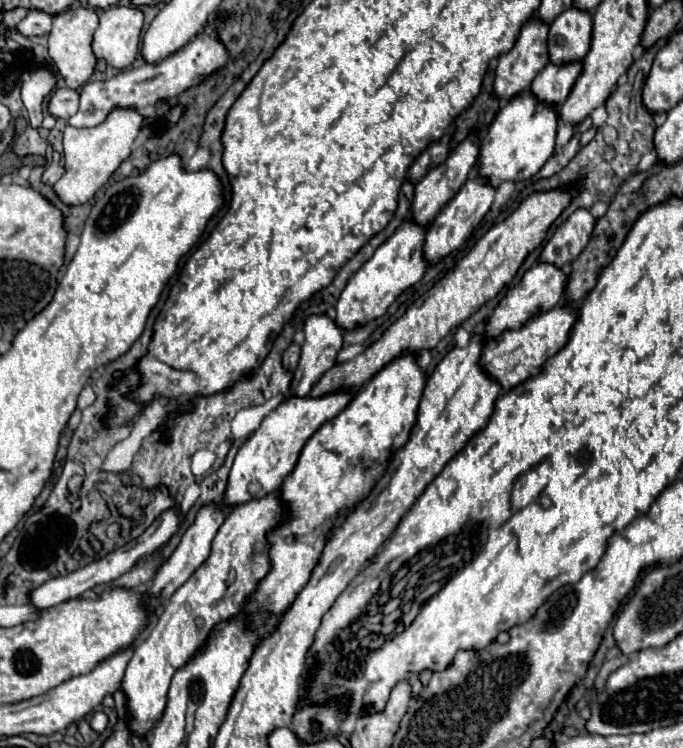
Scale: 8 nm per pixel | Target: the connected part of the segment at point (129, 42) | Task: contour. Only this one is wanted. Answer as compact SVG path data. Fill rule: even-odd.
M138 6L108 8L94 34L92 46L96 58L106 60L116 68L128 68L138 54L142 26L144 14Z

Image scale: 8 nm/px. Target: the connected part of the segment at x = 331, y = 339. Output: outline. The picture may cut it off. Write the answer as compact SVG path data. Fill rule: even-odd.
M328 314L308 316L304 334L300 364L292 382L296 396L306 396L310 392L314 382L336 364L336 356L342 348L342 328Z

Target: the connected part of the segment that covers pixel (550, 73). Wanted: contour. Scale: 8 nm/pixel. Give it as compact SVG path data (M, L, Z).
M582 62L570 64L548 64L532 82L530 90L544 102L564 104L566 96L574 88L578 76L582 74Z

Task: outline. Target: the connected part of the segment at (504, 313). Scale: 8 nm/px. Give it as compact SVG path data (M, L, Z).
M538 262L536 266L532 266L524 274L520 286L514 286L512 290L508 290L506 298L496 306L494 314L488 318L488 322L484 326L486 338L496 338L504 330L520 328L528 318L532 318L536 314L542 314L542 312L548 312L554 306L558 306L562 302L562 298L564 298L566 284L568 284L568 274L562 268L558 268L554 264L546 264L546 262Z

